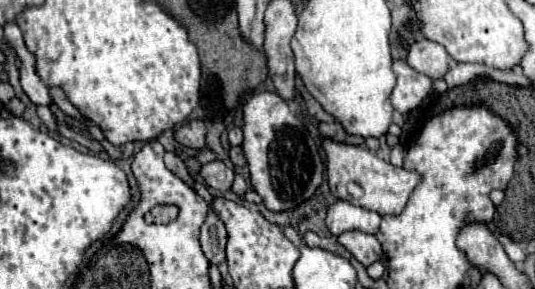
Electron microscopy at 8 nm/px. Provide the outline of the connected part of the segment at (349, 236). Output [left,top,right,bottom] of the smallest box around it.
[338,231,384,267]

